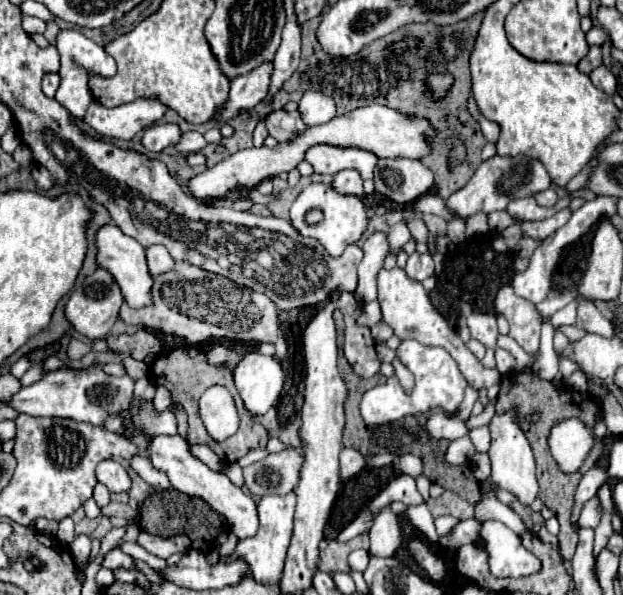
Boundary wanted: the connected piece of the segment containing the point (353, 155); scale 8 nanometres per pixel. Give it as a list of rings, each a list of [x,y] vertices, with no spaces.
[[[310,147],[304,159],[312,165],[314,173],[338,173],[342,169],[358,169],[362,179],[372,179],[378,157],[370,151],[360,151],[358,147]]]

